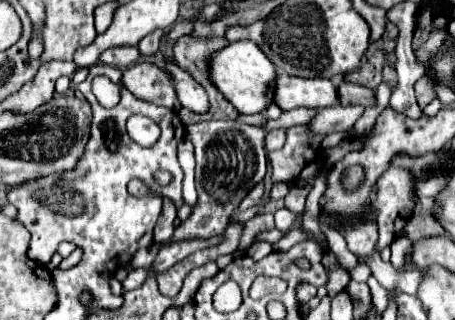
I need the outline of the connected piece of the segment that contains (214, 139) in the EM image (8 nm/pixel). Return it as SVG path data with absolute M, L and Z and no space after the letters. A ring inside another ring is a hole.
M294 109L284 111L280 119L268 119L264 127L246 125L242 121L202 121L186 127L186 139L194 143L196 149L196 191L198 205L192 209L188 221L176 227L170 243L186 239L210 239L222 233L228 225L228 217L238 209L244 195L264 179L266 175L266 151L264 137L272 129L290 129L292 125L306 125L316 111Z

